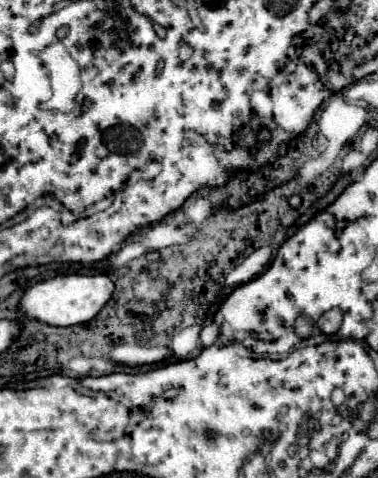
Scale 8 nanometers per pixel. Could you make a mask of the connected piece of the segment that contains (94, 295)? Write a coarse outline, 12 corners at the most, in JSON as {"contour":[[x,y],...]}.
{"contour":[[56,275],[24,291],[20,313],[54,327],[88,323],[108,275]]}

